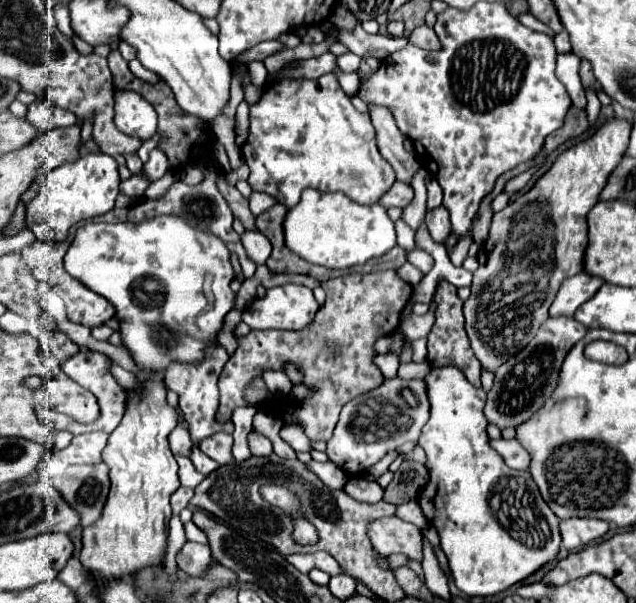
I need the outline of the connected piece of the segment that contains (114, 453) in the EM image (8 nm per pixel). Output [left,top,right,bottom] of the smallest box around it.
[80,369,180,581]

